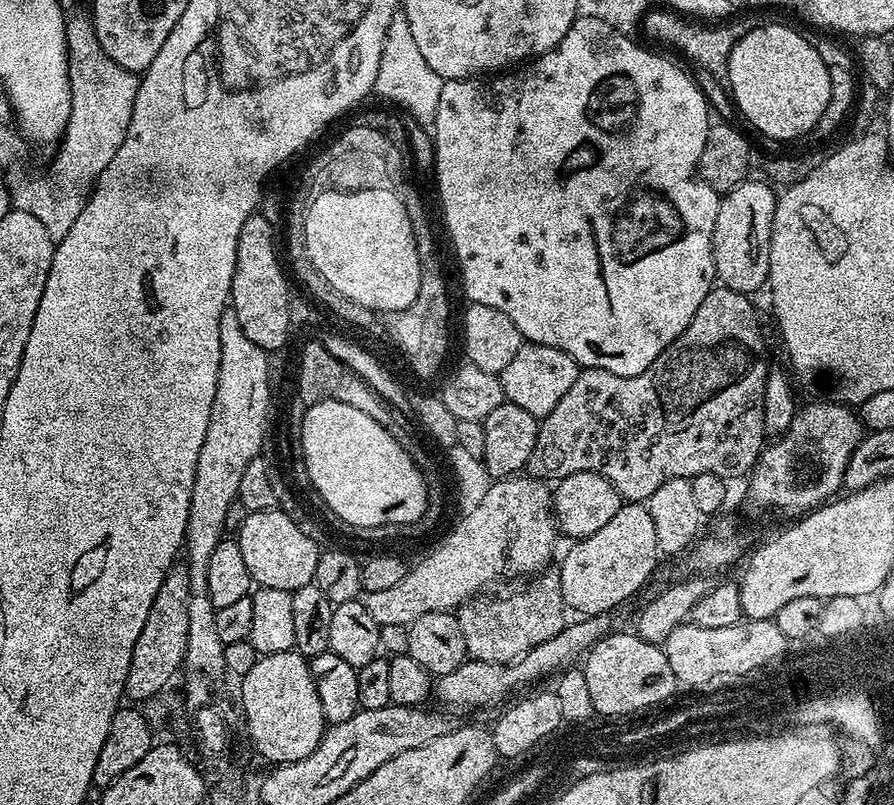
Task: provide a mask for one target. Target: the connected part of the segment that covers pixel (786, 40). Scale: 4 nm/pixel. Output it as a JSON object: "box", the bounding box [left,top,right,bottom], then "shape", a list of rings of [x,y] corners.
{"box":[726,23,830,140],"shape":[[[768,23],[751,30],[733,47],[729,56],[726,80],[732,83],[732,96],[740,112],[761,132],[772,140],[796,140],[811,133],[818,118],[830,102],[830,74],[828,61],[800,32],[787,28],[787,23]]]}

